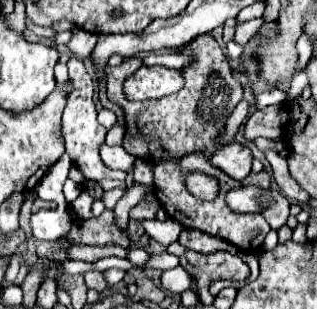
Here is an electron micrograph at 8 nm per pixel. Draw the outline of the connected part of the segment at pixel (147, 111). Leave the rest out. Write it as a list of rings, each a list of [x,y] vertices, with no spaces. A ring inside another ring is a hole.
[[[212,34],[196,36],[194,40],[190,40],[190,44],[182,44],[182,48],[176,50],[184,56],[194,58],[186,68],[182,68],[184,88],[178,94],[170,94],[158,100],[126,100],[124,82],[142,66],[140,58],[134,56],[116,68],[106,68],[108,100],[118,104],[126,116],[126,136],[122,146],[132,156],[142,158],[150,164],[158,164],[158,160],[180,160],[190,152],[206,152],[208,156],[212,156],[220,146],[218,136],[222,136],[222,124],[226,122],[226,116],[230,116],[244,94],[242,84],[232,78],[232,68]]]

